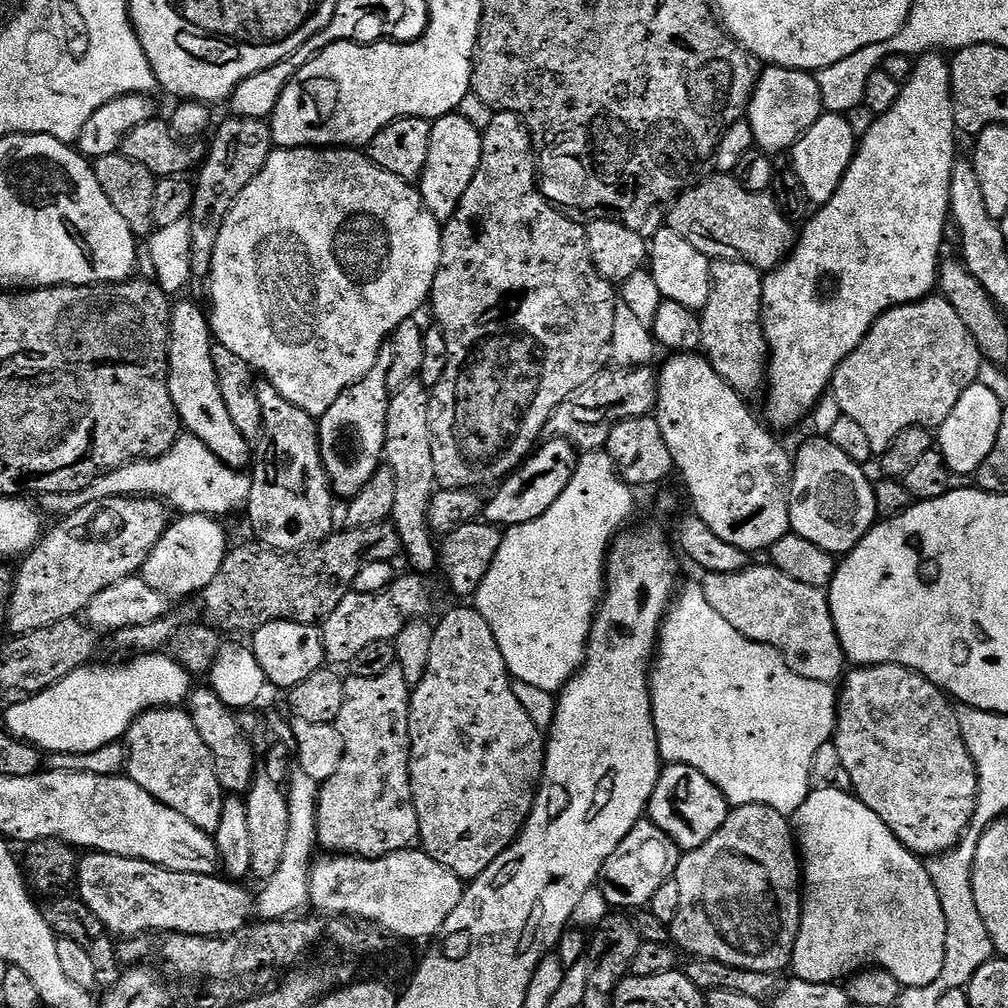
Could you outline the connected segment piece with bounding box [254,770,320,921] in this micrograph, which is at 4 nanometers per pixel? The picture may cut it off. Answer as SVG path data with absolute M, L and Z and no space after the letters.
M299 770L293 771L287 777L286 791L288 793L288 809L290 810L290 830L286 830L286 850L282 854L282 863L278 865L278 874L274 874L272 880L263 881L264 893L257 895L254 900L254 908L261 921L287 920L301 915L305 907L309 907L310 901L303 891L292 892L292 876L303 877L306 866L314 860L312 848L317 847L316 842L316 803L320 797L320 784L307 774Z

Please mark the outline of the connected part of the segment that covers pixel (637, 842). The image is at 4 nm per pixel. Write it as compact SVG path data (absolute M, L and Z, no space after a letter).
M640 820L622 842L618 842L614 854L606 858L606 866L602 866L598 887L602 890L602 898L606 898L612 910L644 910L652 904L654 894L659 887L675 877L680 857L680 847L670 837L658 830L653 820Z

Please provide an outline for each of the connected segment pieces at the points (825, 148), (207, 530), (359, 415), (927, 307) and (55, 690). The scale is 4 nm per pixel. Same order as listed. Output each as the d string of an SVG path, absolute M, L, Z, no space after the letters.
M825 114L806 130L806 134L790 150L792 156L791 171L796 173L798 182L802 182L804 191L803 199L819 206L830 202L850 166L850 162L856 157L858 147L858 132L852 129L849 117L844 114Z
M194 513L181 515L178 519L169 523L162 538L158 538L154 550L150 550L150 558L146 558L142 569L142 578L163 596L195 597L203 588L210 586L210 582L214 582L214 574L222 570L222 562L230 551L230 543L220 525L223 523L215 516Z
M386 343L380 348L370 374L366 374L366 378L362 378L357 384L347 388L338 398L338 402L334 402L334 406L330 406L330 410L326 410L326 414L319 417L322 466L326 470L328 481L332 483L333 493L339 499L341 496L341 501L347 502L356 496L366 486L366 482L370 482L370 478L374 478L376 471L382 467L384 443L386 442L386 414L390 410L392 401L392 393L388 391L390 367L391 351L390 346Z
M939 294L925 296L913 304L899 304L883 312L870 326L866 338L838 366L832 375L831 395L836 397L840 407L840 415L854 418L858 426L870 441L870 450L874 454L883 454L892 445L894 438L911 428L938 430L954 406L958 406L958 398L972 384L977 383L982 357L978 350L978 342L974 342L974 334L966 330L962 318L954 311L954 306Z
M140 654L129 664L116 664L113 668L85 666L74 670L62 682L58 682L45 692L29 695L21 704L12 704L4 716L3 727L11 736L33 744L44 754L79 754L93 752L107 744L123 741L128 728L142 713L151 708L175 708L183 705L192 695L194 677L177 660L168 654Z

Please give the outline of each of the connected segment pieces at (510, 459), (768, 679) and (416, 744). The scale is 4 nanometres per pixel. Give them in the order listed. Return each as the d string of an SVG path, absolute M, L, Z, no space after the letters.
M498 112L493 115L488 128L483 129L482 158L458 210L443 225L440 237L440 265L434 278L430 297L430 309L436 315L435 323L444 331L448 361L442 382L430 392L430 438L434 446L434 474L440 488L491 489L508 479L537 447L540 435L545 435L548 419L574 393L588 385L598 373L609 367L612 359L614 338L614 314L618 303L618 292L614 285L598 274L588 249L588 233L585 225L575 224L571 215L548 203L540 192L538 165L532 146L532 135L519 116L513 112Z
M693 582L679 589L678 595L673 599L664 623L660 625L660 638L658 651L654 657L654 667L650 672L650 687L652 689L652 713L654 714L654 726L658 734L658 746L660 747L660 759L668 764L685 764L694 766L698 774L706 774L718 790L728 799L729 805L739 806L742 804L761 804L778 810L782 815L791 817L806 802L811 789L810 772L814 765L815 756L822 746L826 746L836 731L836 705L838 692L833 685L826 682L814 682L810 678L802 678L784 660L784 655L774 650L768 644L747 640L710 602L706 602L706 594L699 582Z
M474 606L468 608L452 608L440 621L434 624L434 642L430 649L430 663L426 665L426 674L418 686L411 689L408 701L408 737L412 753L410 754L410 786L414 798L414 810L418 814L418 830L420 831L419 847L434 862L446 866L461 880L471 882L484 873L486 866L494 862L515 840L520 837L532 807L536 801L536 791L540 788L540 780L544 777L544 749L546 736L533 719L526 714L525 707L518 702L512 689L513 679L508 674L506 658L502 658L502 650L498 650L498 642L494 638L494 630L490 630L490 622L482 618L482 614Z

